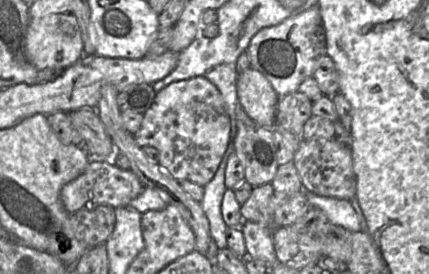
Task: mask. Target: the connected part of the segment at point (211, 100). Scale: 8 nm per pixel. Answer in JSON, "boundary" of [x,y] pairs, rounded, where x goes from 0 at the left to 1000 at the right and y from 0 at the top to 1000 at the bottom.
{"boundary":[[[471,277],[403,299],[364,343],[333,427],[331,456],[310,500],[324,533],[354,533],[368,547],[368,602],[387,631],[415,664],[434,657],[471,682],[494,657],[529,544],[538,467],[524,369],[499,307]]]}

